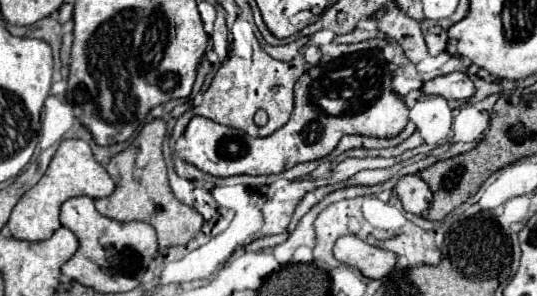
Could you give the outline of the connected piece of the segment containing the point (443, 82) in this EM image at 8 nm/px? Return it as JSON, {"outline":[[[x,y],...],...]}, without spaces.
{"outline":[[[451,72],[439,78],[433,78],[421,88],[425,94],[443,96],[445,100],[469,100],[475,94],[475,84],[463,72]]]}

